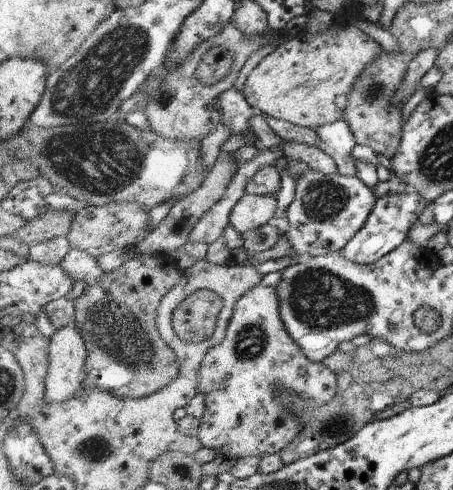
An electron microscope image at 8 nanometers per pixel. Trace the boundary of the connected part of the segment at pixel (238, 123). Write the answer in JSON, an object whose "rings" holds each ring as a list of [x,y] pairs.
{"rings":[[[230,88],[224,91],[218,97],[218,109],[224,111],[224,126],[230,129],[230,137],[232,133],[242,133],[242,135],[254,135],[254,129],[248,125],[248,121],[254,117],[256,110],[252,108],[243,95],[242,91]]]}

